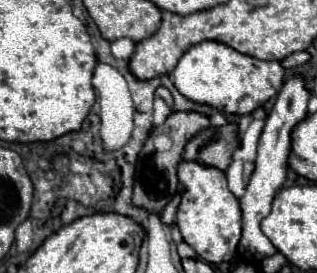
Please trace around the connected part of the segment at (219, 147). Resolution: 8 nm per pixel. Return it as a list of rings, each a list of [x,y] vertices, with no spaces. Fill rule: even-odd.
[[[226,123],[224,127],[206,127],[186,143],[182,159],[226,171],[238,147],[240,137],[236,123]]]

